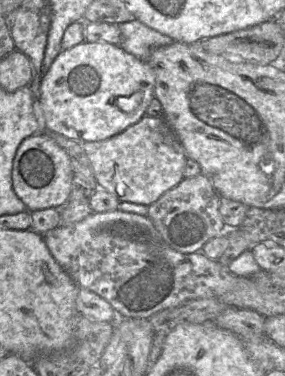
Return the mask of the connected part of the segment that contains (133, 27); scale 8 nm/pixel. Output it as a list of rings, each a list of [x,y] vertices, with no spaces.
[[[134,20],[118,25],[122,34],[121,47],[141,61],[148,62],[154,49],[174,43],[174,40]]]

